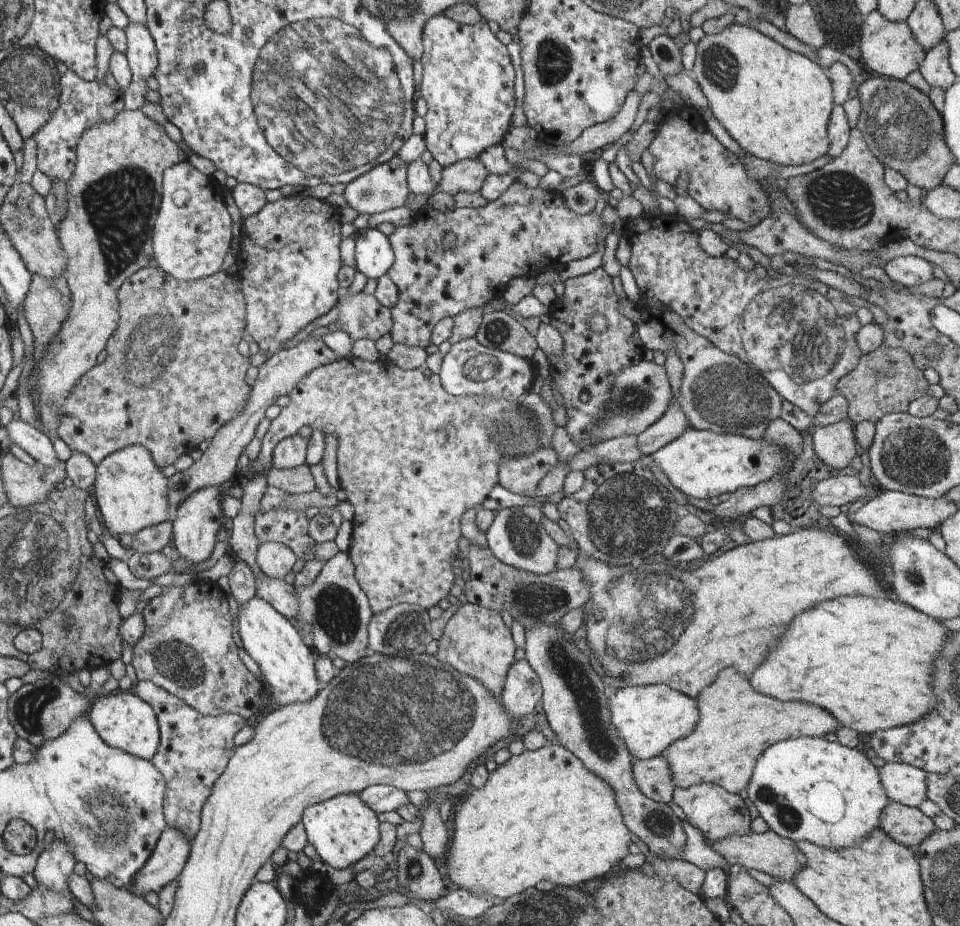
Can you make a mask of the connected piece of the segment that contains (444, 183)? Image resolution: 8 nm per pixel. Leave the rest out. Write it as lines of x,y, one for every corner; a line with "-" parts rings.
480,159
463,160
443,168
437,188
452,196
456,196
458,192
479,192
488,175
488,170

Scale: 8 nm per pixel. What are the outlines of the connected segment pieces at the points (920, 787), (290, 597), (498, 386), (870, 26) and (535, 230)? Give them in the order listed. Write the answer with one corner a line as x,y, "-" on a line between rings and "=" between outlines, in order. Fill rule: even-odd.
885,763
879,777
890,802
919,807
927,799
927,773
908,763
=
272,577
255,579
257,594
268,601
278,612
287,618
299,616
298,593
295,585
287,584
284,580
=
476,337
454,343
450,351
443,356
439,372
442,388
451,395
482,395
505,399
518,399
530,393
536,376
537,365
533,359
528,360
496,348
486,348
=
877,10
869,12
864,18
861,27
860,50
865,68
872,68
882,76
891,76
893,79
904,81
924,60
927,50
914,38
906,21
889,21
=
514,181
500,198
488,201
482,208
456,207
451,212
426,210
420,213
412,224
396,227
389,235
395,261
387,275
397,286
398,300
391,309
393,328
391,337
395,344
406,344
425,349
432,343
433,329
447,317
455,317
471,308
484,307
494,294
482,294
486,280
488,288
504,290
506,282
514,276
530,274
532,268
528,262
536,258
550,258
550,260
572,260
576,252
576,260
586,258
598,250
598,236
602,232
602,216
588,214
587,217
574,214
566,206
565,196
558,196
556,192
546,192
539,186
528,188
522,182
-
445,232
452,232
456,236
456,244
452,250
446,250
442,245

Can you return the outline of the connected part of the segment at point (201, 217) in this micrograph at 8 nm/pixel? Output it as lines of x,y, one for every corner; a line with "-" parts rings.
190,161
164,170
157,217
153,228
153,258
158,268
179,281
205,279
222,268
232,240
232,220
224,204
224,192

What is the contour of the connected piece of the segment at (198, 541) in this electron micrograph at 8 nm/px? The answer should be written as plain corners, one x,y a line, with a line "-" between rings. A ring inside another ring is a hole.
208,486
202,490
196,490
190,494
174,513
172,518
173,540
172,545
177,549
177,556
182,558
187,564
200,564
210,558
214,542
216,542
216,532
220,528
222,520
222,508
220,508
220,488
218,486

